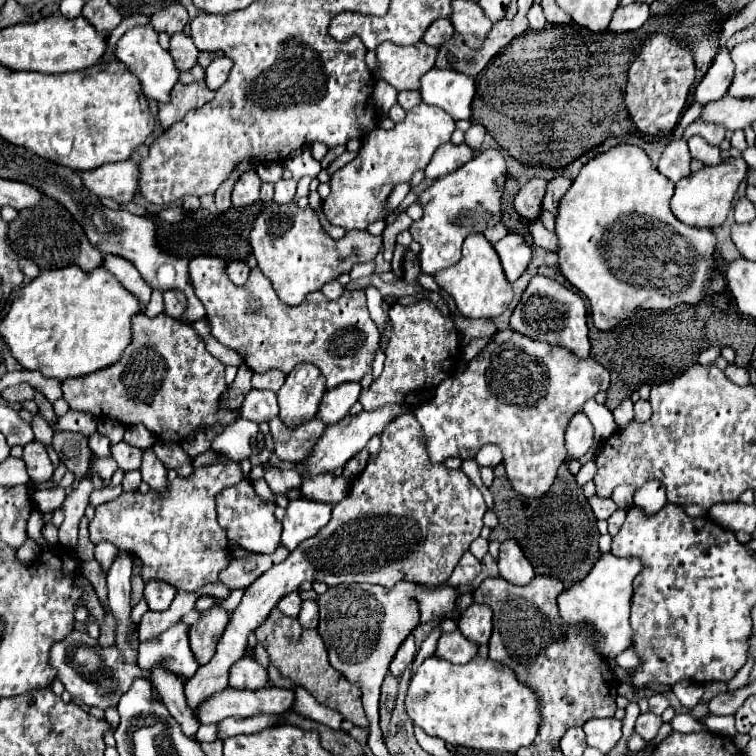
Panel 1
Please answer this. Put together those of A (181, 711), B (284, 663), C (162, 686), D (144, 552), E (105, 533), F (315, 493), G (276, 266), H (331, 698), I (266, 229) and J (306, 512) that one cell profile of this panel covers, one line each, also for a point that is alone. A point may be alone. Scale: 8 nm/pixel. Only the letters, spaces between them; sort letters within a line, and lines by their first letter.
A C
B H
D E
F
G I
J

